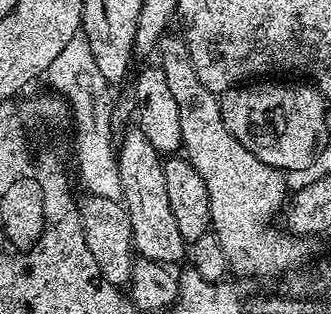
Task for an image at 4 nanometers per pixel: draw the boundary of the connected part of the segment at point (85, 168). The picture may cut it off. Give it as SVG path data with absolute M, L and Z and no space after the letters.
M85 44L66 46L53 60L53 64L49 64L45 80L54 93L66 99L71 120L76 124L75 152L79 176L85 186L83 188L103 199L121 200L123 189L115 143L113 144L112 87L94 63L92 49Z

